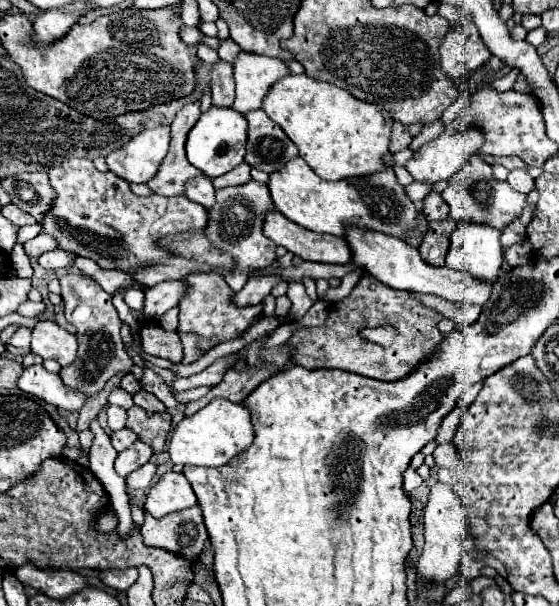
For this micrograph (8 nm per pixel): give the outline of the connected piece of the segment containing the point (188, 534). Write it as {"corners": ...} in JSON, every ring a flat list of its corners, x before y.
{"corners":[[198,506,168,514,160,520,146,514,146,522,140,528,140,534,146,546,162,548,188,560,194,560,204,550,208,540,208,532,204,528,202,512]]}

